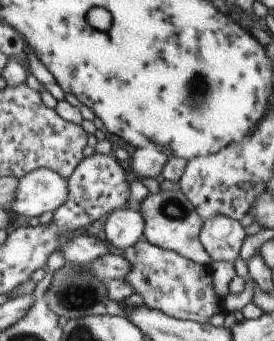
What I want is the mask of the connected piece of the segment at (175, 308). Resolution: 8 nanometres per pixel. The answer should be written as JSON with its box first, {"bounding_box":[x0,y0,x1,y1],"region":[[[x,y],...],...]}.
{"bounding_box":[123,237,221,324],"region":[[[143,237],[123,252],[124,259],[130,263],[130,271],[123,279],[136,295],[142,297],[148,309],[162,311],[174,319],[206,324],[212,315],[221,313],[221,301],[217,302],[216,293],[212,289],[209,267],[198,265],[173,251],[156,247]]]}

